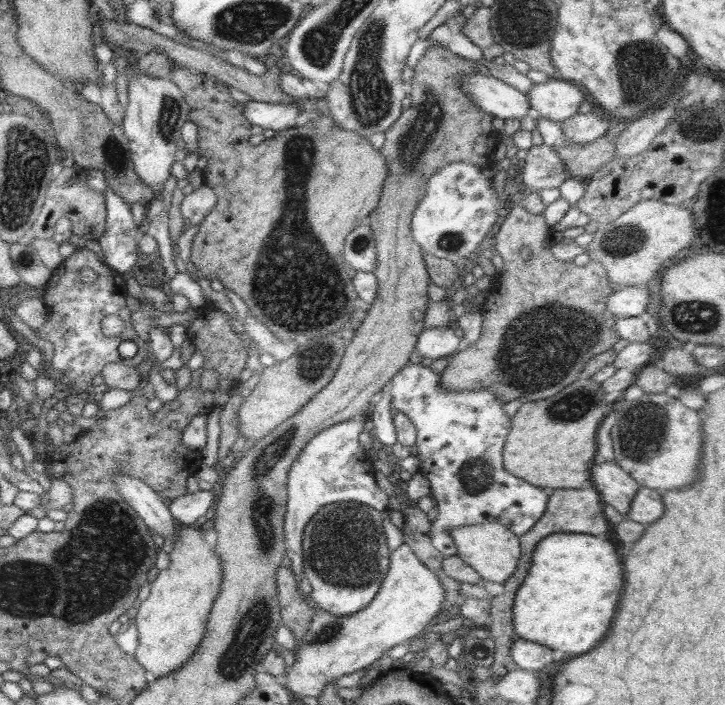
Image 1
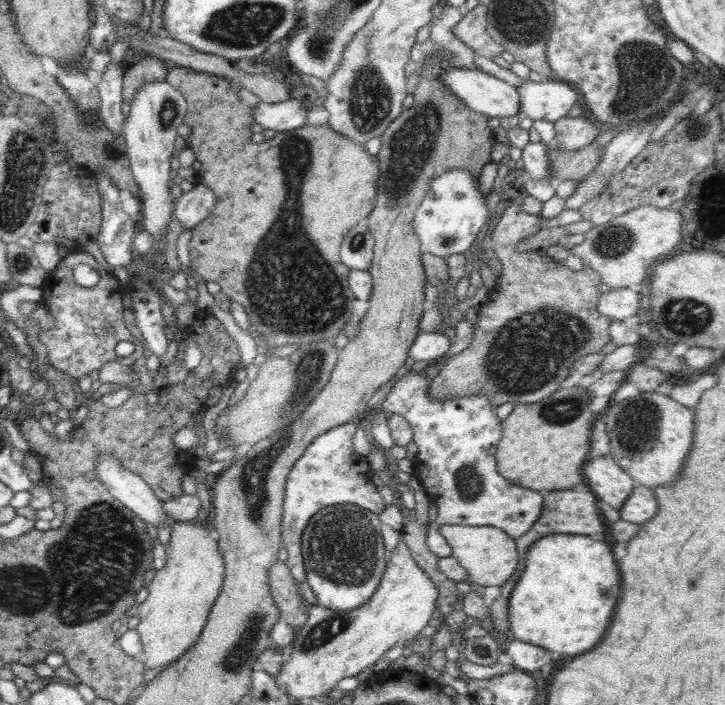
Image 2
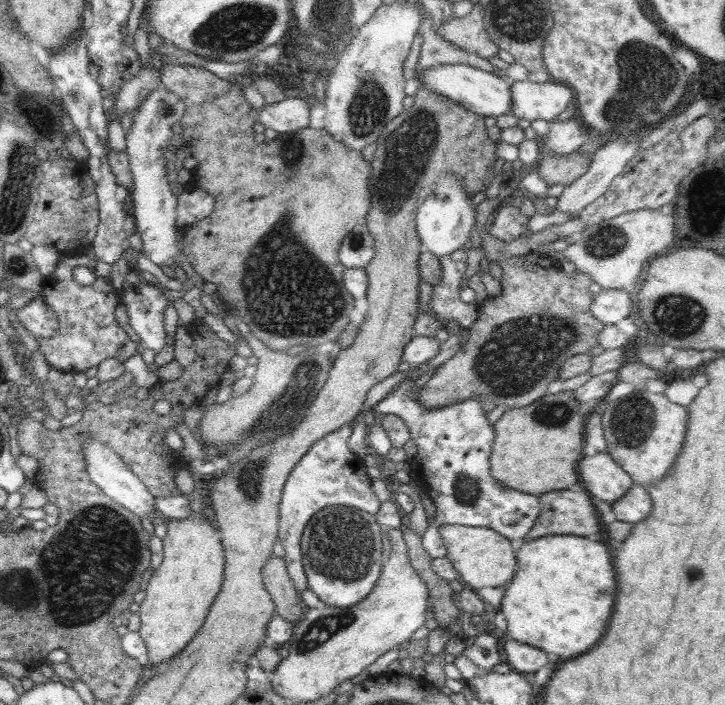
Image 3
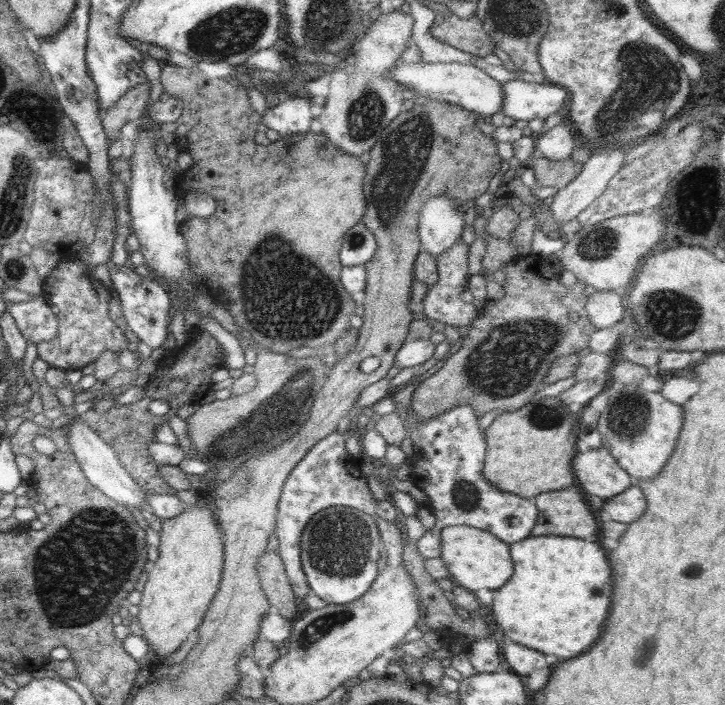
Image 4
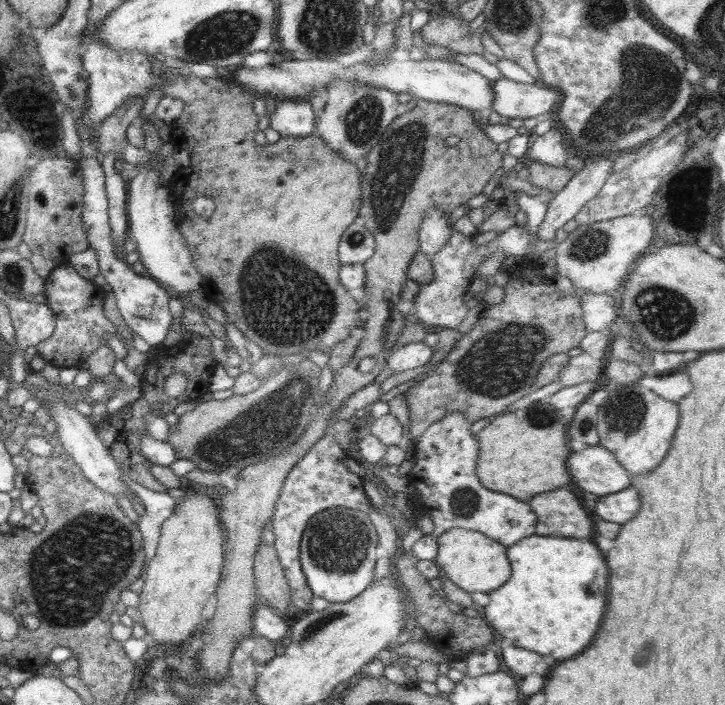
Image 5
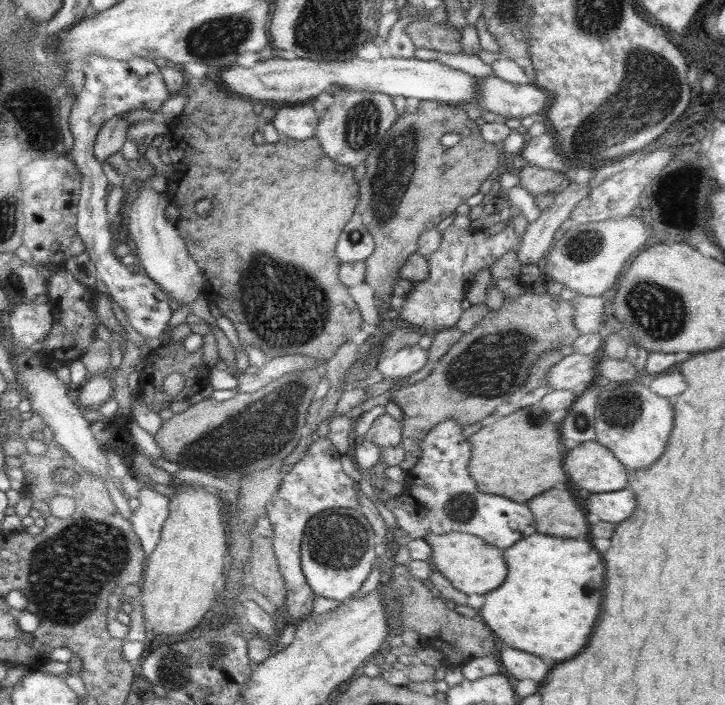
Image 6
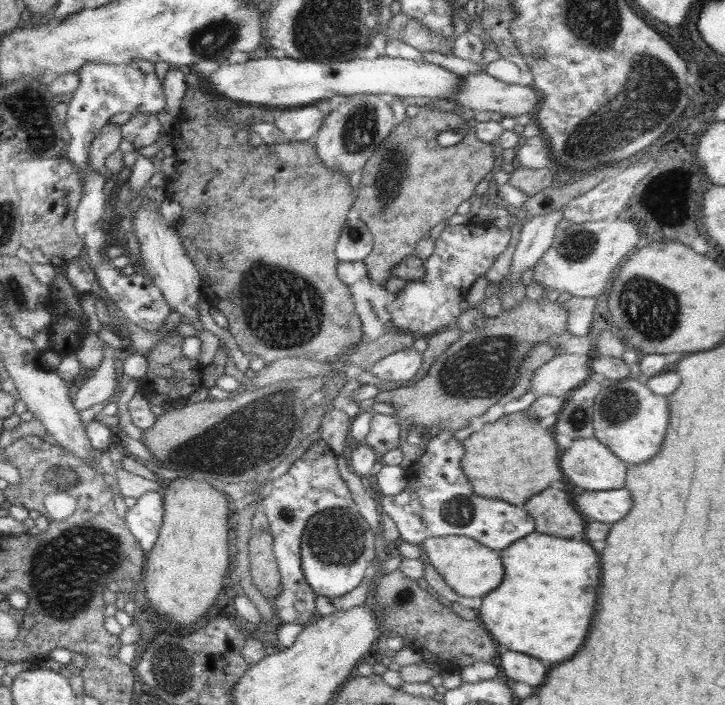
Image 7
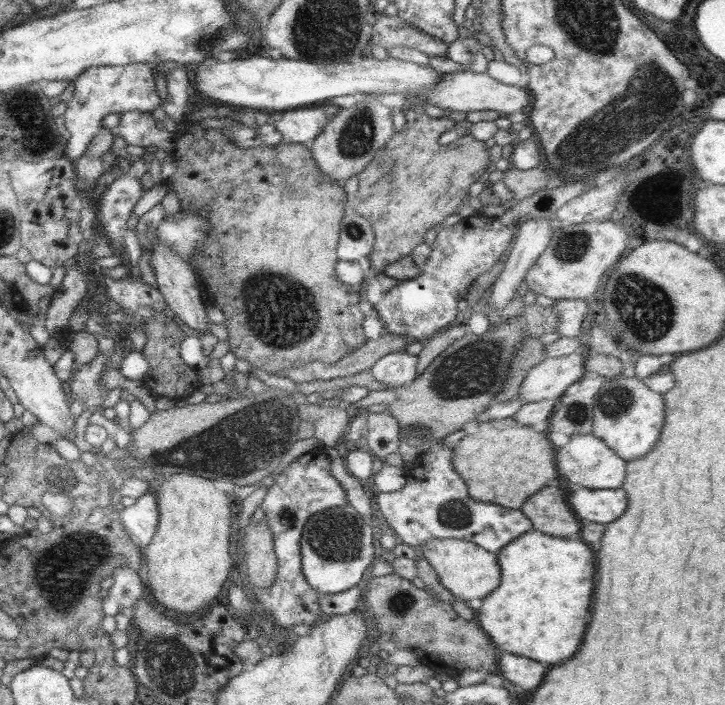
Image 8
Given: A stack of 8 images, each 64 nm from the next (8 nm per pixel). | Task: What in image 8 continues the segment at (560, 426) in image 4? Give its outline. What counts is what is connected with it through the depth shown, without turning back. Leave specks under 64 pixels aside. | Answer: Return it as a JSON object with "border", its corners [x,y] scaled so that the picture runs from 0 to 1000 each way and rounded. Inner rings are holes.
{"border":[[[708,590],[681,594],[654,603],[650,616],[643,617],[626,633],[626,665],[646,691],[646,702],[654,709],[684,713],[695,719],[717,722],[723,711],[750,689],[764,685],[772,672],[767,664],[767,635],[756,623],[754,611],[739,611],[731,603],[714,600]]]}

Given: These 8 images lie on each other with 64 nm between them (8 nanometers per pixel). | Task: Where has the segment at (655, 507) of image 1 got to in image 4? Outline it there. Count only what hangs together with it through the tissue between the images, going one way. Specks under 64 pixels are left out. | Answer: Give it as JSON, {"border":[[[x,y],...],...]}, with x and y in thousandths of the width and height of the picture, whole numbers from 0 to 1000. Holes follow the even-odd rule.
{"border":[[[874,688],[863,692],[861,698],[839,706],[839,709],[833,709],[828,719],[830,725],[841,729],[844,739],[866,745],[887,732],[891,721],[894,721],[894,713],[891,713],[888,696]]]}

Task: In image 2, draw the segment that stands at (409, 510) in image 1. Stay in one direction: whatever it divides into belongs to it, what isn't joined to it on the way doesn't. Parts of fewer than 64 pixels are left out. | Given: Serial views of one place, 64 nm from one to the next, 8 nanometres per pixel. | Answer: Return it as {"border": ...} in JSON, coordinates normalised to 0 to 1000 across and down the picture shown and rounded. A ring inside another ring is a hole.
{"border":[[[571,725],[560,728],[560,738],[552,752],[552,763],[557,772],[566,779],[574,801],[582,810],[590,814],[590,818],[599,824],[599,830],[604,833],[604,854],[601,861],[607,867],[611,877],[617,877],[630,857],[634,855],[634,843],[629,837],[629,827],[615,818],[607,807],[604,807],[604,787],[596,784],[588,772],[588,757],[590,757],[590,745],[582,743],[574,735]]]}

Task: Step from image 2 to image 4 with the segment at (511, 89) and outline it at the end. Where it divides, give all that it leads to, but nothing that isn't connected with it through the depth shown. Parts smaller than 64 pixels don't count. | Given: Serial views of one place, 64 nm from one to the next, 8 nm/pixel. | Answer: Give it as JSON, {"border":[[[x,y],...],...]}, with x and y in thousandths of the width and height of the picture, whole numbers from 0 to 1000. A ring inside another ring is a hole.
{"border":[[[550,87],[532,109],[546,112],[557,125],[570,125],[574,133],[596,138],[601,142],[622,145],[640,152],[643,156],[662,163],[679,165],[692,156],[695,148],[695,126],[692,118],[670,105],[654,91],[632,91],[632,88],[577,88],[560,91]]]}

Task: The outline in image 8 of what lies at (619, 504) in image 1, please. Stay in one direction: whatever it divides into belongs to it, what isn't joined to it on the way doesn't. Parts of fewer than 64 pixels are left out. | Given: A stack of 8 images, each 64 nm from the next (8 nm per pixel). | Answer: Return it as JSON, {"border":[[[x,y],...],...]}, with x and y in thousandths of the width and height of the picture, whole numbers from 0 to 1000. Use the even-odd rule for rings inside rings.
{"border":[[[789,616],[785,628],[767,637],[767,664],[772,675],[806,692],[839,695],[857,692],[863,678],[863,654],[839,635],[828,621],[814,616]]]}

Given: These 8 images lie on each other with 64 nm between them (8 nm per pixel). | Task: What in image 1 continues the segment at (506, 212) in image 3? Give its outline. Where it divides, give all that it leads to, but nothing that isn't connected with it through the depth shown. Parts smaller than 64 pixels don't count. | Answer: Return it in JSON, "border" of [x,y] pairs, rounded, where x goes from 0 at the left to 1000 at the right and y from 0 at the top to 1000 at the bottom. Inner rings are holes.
{"border":[[[708,292],[691,321],[679,353],[695,369],[695,380],[687,387],[684,400],[674,409],[670,426],[662,434],[668,448],[662,479],[618,508],[618,516],[608,530],[608,548],[621,555],[676,552],[694,572],[712,566],[752,566],[797,540],[811,511],[844,495],[857,481],[850,470],[854,450],[837,440],[837,420],[847,414],[841,407],[844,400],[828,372],[814,370],[808,377],[794,377],[790,372],[770,369],[760,355],[766,346],[759,343],[764,342],[763,326],[750,315],[748,305],[732,302],[723,292]],[[721,349],[734,356],[734,367],[728,373],[717,362]]]}

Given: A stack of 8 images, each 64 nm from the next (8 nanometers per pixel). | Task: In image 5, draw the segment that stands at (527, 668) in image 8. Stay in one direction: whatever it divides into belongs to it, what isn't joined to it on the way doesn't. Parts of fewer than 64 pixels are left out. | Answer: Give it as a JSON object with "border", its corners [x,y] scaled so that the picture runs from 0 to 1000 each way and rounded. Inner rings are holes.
{"border":[[[695,912],[691,926],[695,942],[701,945],[708,957],[723,962],[737,955],[753,959],[753,953],[756,953],[753,950],[756,942],[750,939],[750,929],[742,928],[742,925]]]}

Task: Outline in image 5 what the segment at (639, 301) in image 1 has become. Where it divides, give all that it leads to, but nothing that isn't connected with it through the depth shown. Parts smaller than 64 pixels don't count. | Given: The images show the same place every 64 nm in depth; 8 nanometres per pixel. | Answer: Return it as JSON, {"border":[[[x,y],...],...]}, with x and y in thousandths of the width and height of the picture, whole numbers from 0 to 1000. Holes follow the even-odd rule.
{"border":[[[808,416],[801,426],[803,452],[811,471],[833,471],[855,448],[852,423],[847,416]]]}

